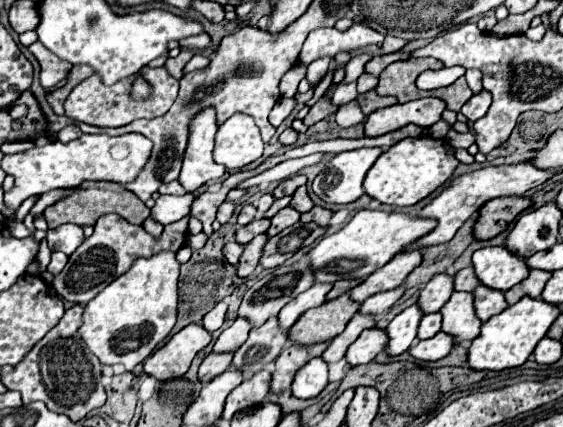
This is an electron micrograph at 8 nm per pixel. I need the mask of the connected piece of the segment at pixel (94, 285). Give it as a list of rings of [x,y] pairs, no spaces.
[[[116,213],[102,215],[94,225],[94,233],[88,239],[84,239],[84,243],[70,255],[64,271],[54,277],[52,287],[66,301],[88,303],[108,283],[112,283],[116,277],[126,273],[136,259],[152,257],[152,255],[156,255],[160,251],[176,253],[178,249],[182,249],[186,245],[186,237],[188,237],[188,219],[190,217],[186,215],[184,219],[180,219],[176,223],[166,225],[162,237],[154,239],[150,233],[144,231],[142,225],[132,225],[126,219],[122,219],[120,215],[116,215]]]

